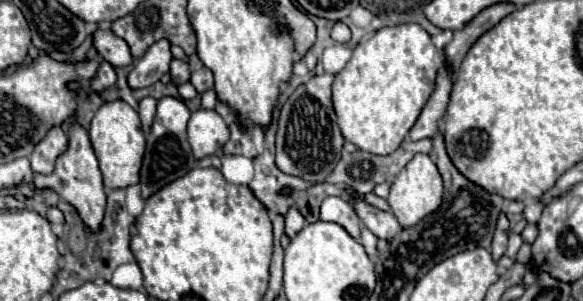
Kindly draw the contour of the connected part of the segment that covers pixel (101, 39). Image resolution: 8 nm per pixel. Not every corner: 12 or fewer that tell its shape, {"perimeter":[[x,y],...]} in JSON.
{"perimeter":[[109,29],[93,31],[93,47],[113,67],[133,63],[127,43]]}

